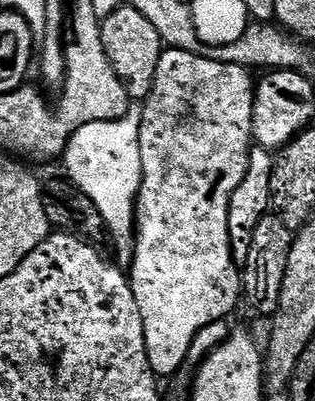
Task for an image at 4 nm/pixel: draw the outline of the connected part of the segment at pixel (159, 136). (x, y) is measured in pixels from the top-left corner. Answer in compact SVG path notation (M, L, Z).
M164 49L161 60L157 64L157 76L153 80L153 88L149 96L142 103L141 128L139 129L139 143L141 144L141 164L143 165L143 179L139 196L135 203L135 248L129 267L129 277L133 296L137 300L137 308L141 312L141 324L145 328L145 352L149 356L151 371L160 379L175 376L185 364L189 348L193 340L203 328L215 321L230 319L239 298L244 297L243 279L240 267L235 265L229 244L229 200L233 200L233 192L245 180L245 172L249 168L249 156L253 139L253 104L255 103L256 79L251 79L252 71L245 66L231 63L219 63L209 59L202 53L191 53L176 49Z

